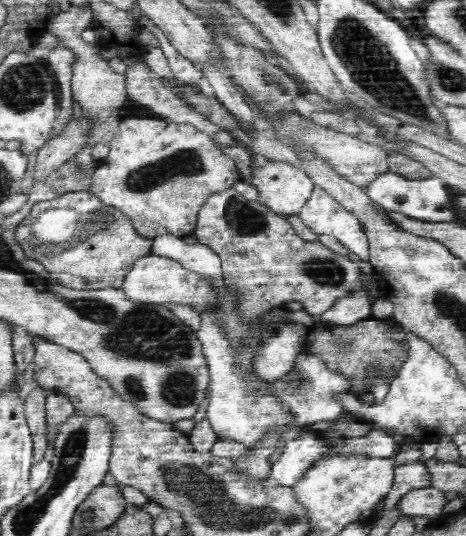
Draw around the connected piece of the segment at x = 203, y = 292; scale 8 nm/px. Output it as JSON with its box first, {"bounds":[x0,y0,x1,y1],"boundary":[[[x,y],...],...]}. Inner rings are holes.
{"bounds":[122,253,215,315],"boundary":[[[153,253],[140,256],[131,265],[131,271],[127,273],[127,277],[123,281],[122,290],[130,301],[159,304],[160,306],[193,307],[200,315],[205,313],[207,305],[213,303],[213,299],[215,299],[215,293],[213,293],[209,281],[201,279],[197,273],[183,267],[178,260]]]}

